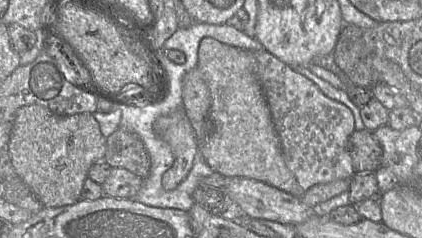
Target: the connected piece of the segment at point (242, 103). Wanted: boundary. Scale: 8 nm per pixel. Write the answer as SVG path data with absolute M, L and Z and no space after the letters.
M206 37L199 44L197 69L211 97L210 135L199 146L201 158L214 172L226 178L258 180L301 197L298 181L284 161L272 115L259 83L255 52Z

